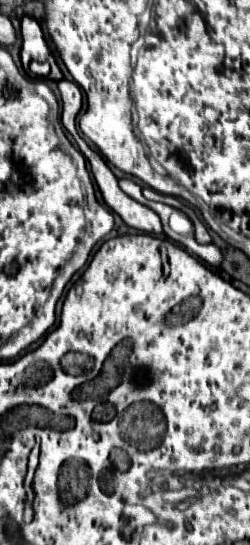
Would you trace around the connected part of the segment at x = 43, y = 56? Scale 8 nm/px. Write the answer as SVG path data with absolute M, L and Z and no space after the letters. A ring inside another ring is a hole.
M25 17L21 21L21 37L23 37L23 47L21 47L21 61L25 71L29 73L29 63L31 61L39 61L39 63L49 63L51 65L51 73L47 75L47 79L53 81L61 81L61 69L55 63L55 57L51 53L51 49L47 47L47 41L43 37L43 31L39 27L39 23L31 17Z

